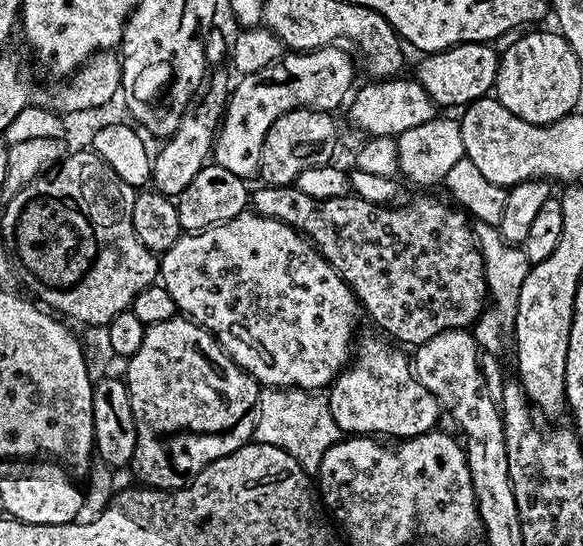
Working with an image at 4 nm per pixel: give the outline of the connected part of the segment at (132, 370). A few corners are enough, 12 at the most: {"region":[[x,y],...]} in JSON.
{"region":[[188,317],[123,382],[131,472],[176,489],[253,439],[259,384]]}

